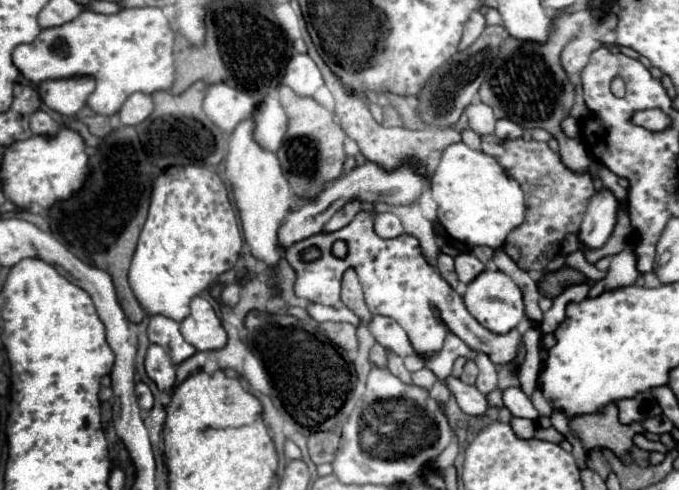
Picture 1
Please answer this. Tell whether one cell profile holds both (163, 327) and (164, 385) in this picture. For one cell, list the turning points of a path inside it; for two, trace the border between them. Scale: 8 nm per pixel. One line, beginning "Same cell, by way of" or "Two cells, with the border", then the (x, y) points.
Two cells, with the border (150, 344), (160, 345), (161, 347), (163, 347), (163, 349), (165, 349), (165, 351), (170, 355), (171, 361), (176, 366)

